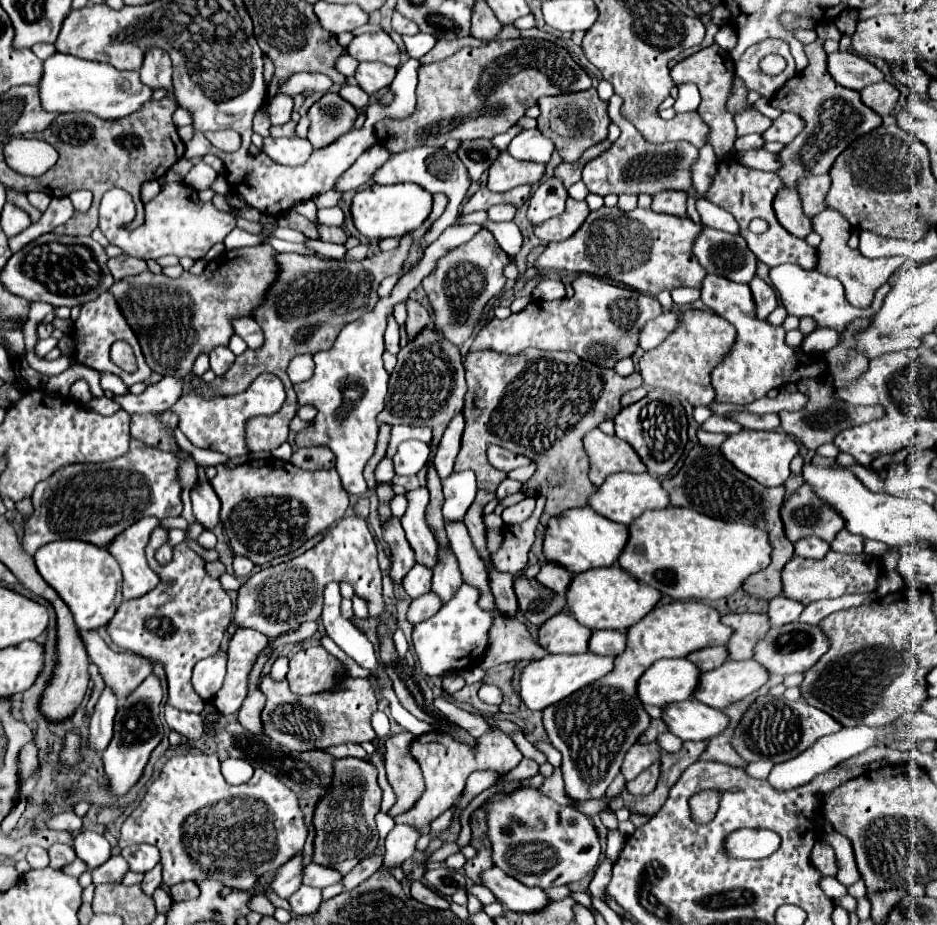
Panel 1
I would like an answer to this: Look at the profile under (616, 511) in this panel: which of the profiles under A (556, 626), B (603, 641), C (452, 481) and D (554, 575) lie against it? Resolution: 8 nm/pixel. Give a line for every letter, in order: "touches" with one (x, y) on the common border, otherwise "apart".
A: apart
B: apart
C: apart
D: apart

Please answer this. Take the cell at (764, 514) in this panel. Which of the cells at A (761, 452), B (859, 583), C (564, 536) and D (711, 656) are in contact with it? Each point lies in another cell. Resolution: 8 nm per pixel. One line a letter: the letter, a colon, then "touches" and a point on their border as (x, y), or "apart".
A: touches (741, 470)
B: touches (781, 572)
C: apart
D: apart

